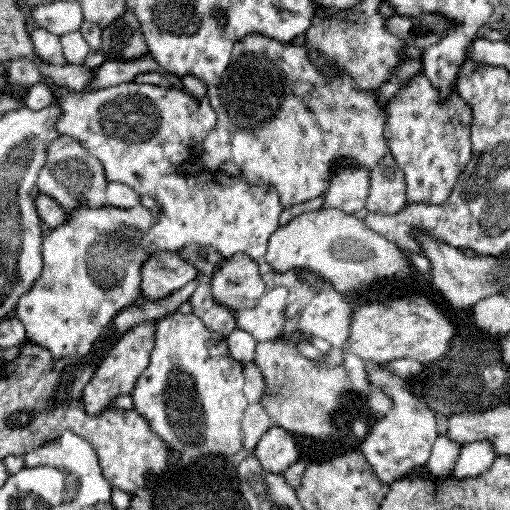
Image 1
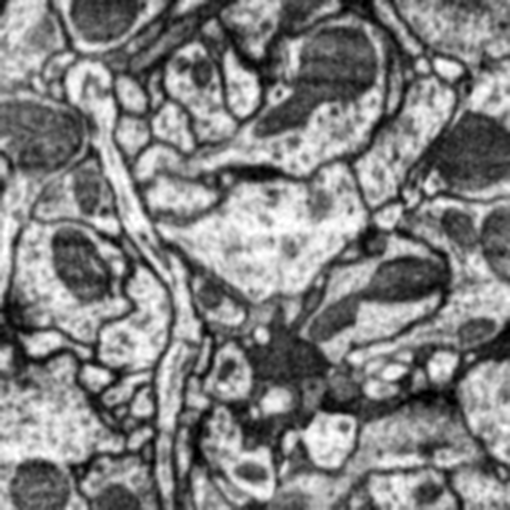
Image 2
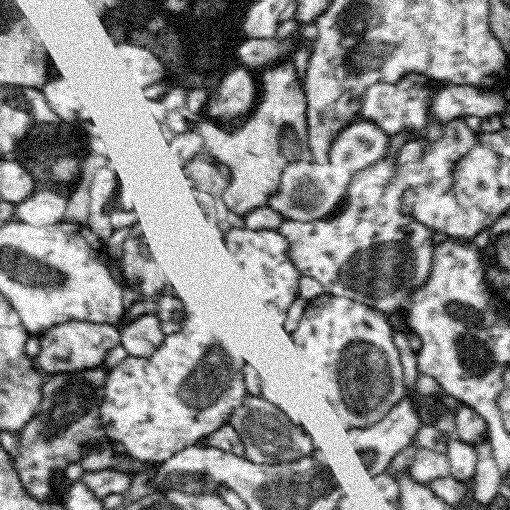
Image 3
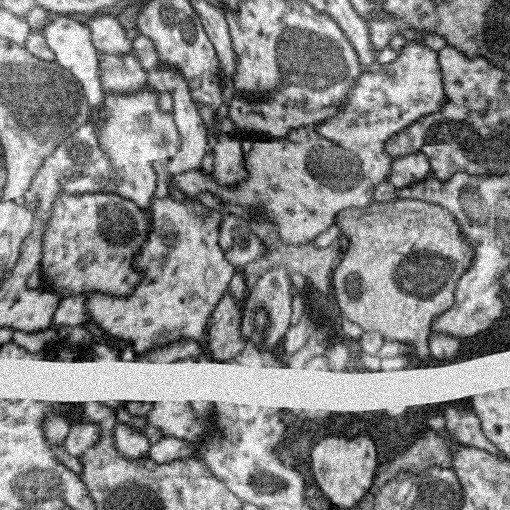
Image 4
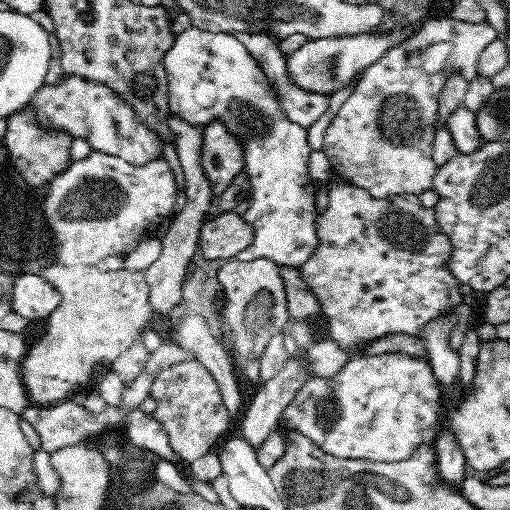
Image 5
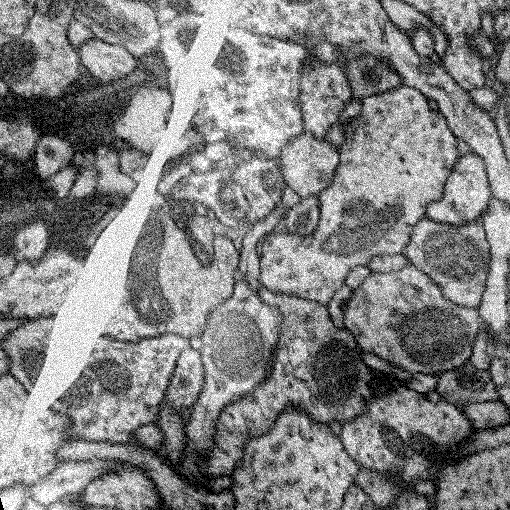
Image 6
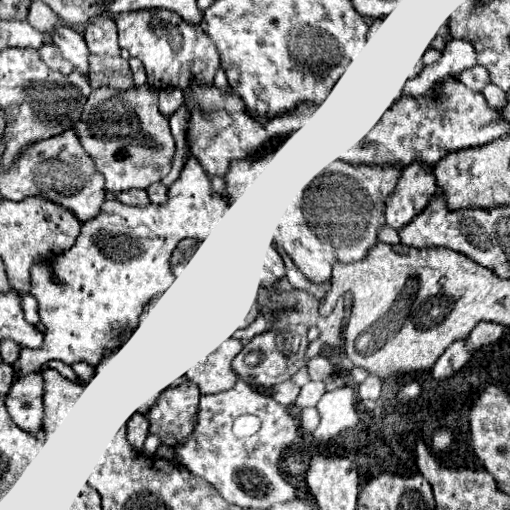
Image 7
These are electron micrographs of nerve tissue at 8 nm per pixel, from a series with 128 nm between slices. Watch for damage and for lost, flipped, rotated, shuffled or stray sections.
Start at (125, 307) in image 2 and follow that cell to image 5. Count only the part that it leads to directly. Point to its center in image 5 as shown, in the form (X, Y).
(293, 43)

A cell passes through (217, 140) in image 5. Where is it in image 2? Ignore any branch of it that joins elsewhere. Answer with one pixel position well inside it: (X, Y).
(194, 400)

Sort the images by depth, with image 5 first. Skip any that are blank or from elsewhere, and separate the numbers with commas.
5, 1, 3, 6, 7, 4, 2

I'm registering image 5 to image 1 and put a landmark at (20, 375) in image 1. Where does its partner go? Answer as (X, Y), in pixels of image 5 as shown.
(135, 25)

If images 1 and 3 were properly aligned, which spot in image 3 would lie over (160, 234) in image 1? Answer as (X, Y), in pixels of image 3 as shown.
(188, 359)

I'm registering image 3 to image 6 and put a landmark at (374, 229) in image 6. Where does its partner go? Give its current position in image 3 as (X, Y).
(213, 368)

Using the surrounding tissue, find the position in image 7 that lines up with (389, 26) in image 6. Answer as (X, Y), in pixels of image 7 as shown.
(43, 420)

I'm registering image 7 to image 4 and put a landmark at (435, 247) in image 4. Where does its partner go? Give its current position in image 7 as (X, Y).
(441, 283)

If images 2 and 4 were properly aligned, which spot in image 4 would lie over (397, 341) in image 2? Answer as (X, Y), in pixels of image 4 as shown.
(402, 331)

